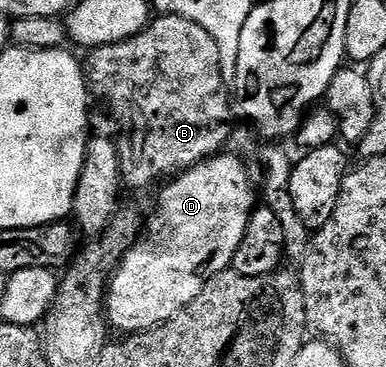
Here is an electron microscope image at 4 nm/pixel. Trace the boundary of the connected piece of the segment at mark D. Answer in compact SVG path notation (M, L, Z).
M220 153L166 184L145 230L119 262L107 289L107 322L119 333L151 331L181 313L217 273L228 270L245 237L255 202L251 171L238 154Z

